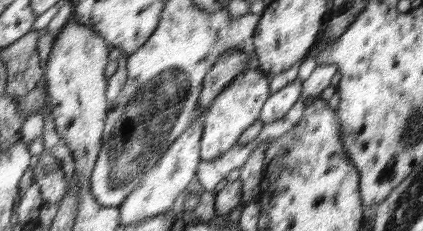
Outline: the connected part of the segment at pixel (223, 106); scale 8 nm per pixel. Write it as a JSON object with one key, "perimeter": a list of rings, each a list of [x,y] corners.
{"perimeter":[[[261,70],[241,72],[229,85],[218,94],[207,108],[208,115],[204,121],[202,134],[201,161],[212,161],[228,155],[230,149],[237,145],[241,135],[259,120],[262,108],[270,97],[269,83],[272,76]]]}

